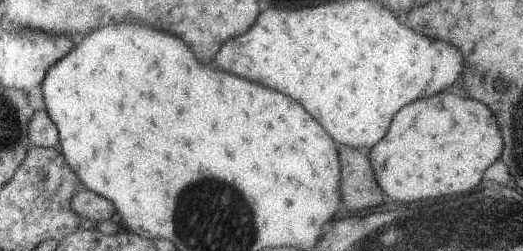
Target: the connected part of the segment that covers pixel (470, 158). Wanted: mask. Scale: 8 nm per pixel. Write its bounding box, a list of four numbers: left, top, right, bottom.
[369,91,501,204]

